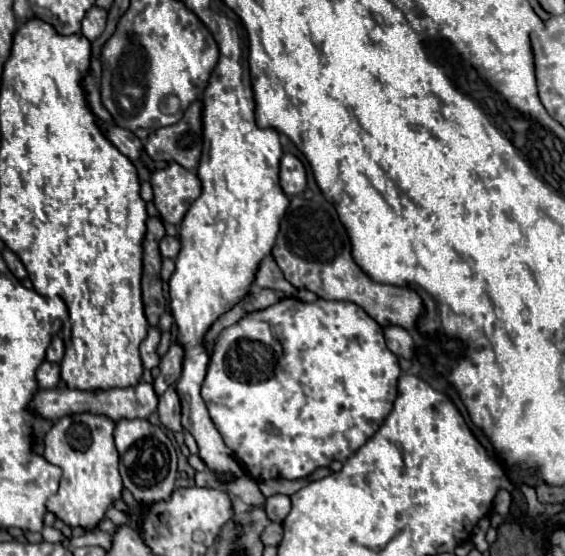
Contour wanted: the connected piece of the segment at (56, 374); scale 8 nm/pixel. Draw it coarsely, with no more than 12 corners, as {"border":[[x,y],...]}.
{"border":[[44,361],[36,379],[42,389],[60,381],[58,363]]}

